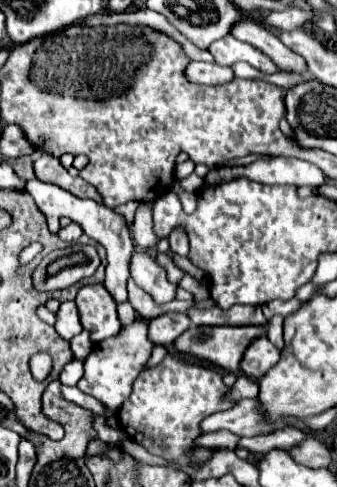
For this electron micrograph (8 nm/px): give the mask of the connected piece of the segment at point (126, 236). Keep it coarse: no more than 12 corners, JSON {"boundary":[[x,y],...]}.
{"boundary":[[36,180],[24,190],[57,235],[68,216],[106,248],[104,286],[128,300],[134,252],[124,216]]}

